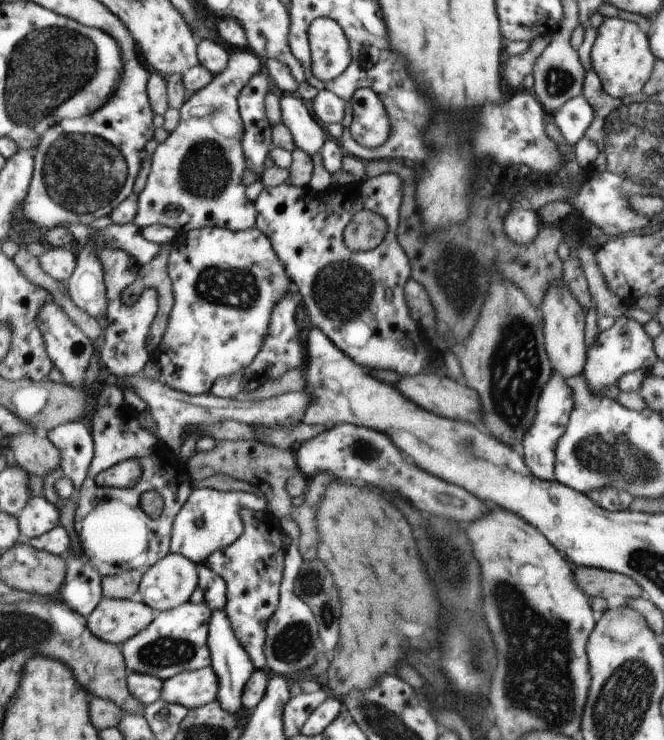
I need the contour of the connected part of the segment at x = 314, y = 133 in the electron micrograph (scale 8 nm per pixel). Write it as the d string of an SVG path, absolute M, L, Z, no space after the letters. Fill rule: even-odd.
M283 94L279 106L281 124L289 128L297 150L303 150L309 158L313 158L313 154L319 154L327 140L327 132L311 114L307 102L303 102L297 94Z

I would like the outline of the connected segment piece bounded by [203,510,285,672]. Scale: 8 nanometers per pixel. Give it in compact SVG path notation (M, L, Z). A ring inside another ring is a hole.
M241 510L241 520L241 536L231 546L209 554L203 564L225 580L227 594L223 610L233 626L233 632L249 654L255 670L267 672L267 660L263 652L265 628L279 604L279 586L285 572L285 550L281 548L283 530L279 526L279 520L271 512Z

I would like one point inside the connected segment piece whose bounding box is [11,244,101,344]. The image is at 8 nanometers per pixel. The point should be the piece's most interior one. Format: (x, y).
(28, 265)

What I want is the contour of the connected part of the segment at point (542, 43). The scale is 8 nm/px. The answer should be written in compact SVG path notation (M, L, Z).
M539 36L537 40L531 40L529 42L529 48L523 52L523 54L517 54L517 56L511 56L505 60L505 68L503 68L503 76L505 76L505 82L511 86L511 88L517 88L523 84L523 80L527 76L531 76L533 72L533 64L537 60L537 56L545 50L545 46L551 42L551 36Z

